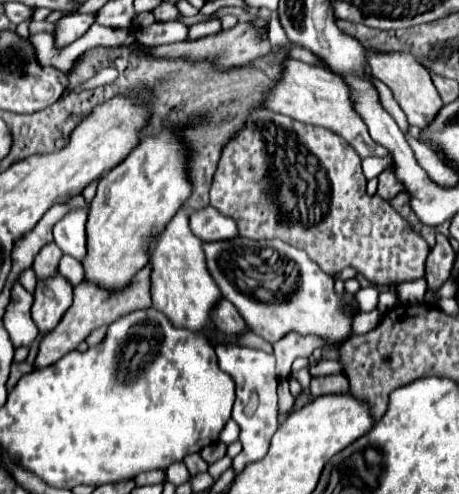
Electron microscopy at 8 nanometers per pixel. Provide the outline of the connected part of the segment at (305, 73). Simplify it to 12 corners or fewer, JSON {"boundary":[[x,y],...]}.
{"boundary":[[284,61],[266,107],[338,133],[362,159],[376,145],[348,83]]}

